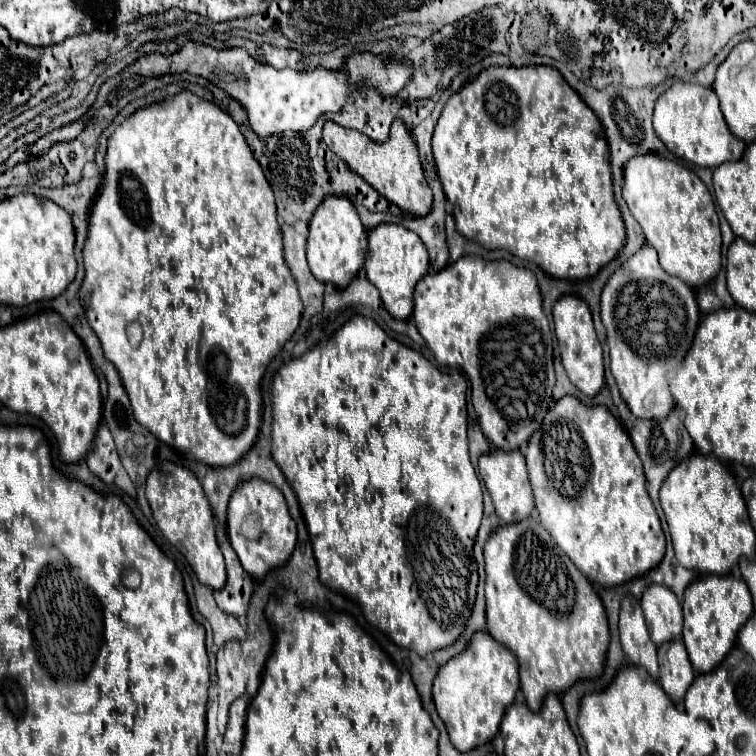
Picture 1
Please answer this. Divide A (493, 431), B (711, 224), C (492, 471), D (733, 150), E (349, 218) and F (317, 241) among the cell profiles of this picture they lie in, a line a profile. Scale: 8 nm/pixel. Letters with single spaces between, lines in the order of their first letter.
A
B
C
D
E F

